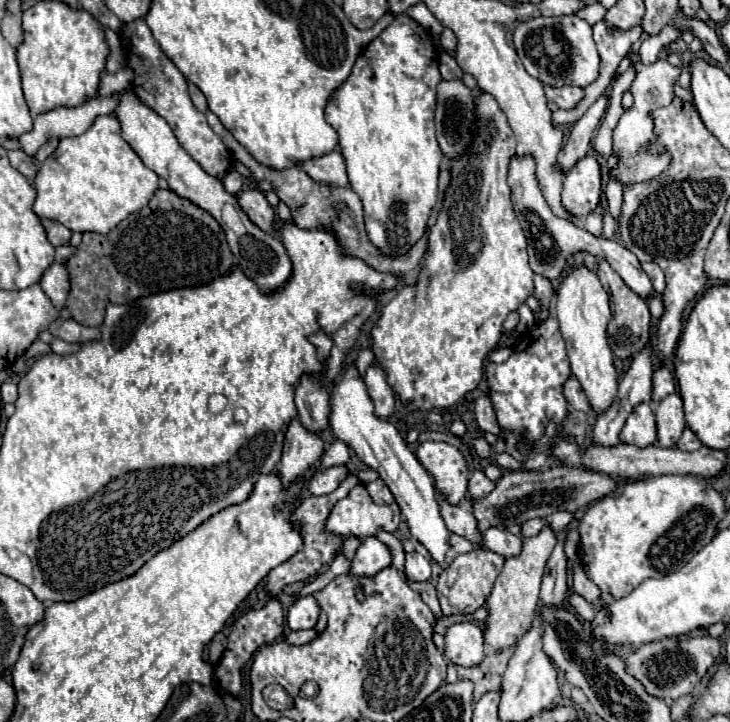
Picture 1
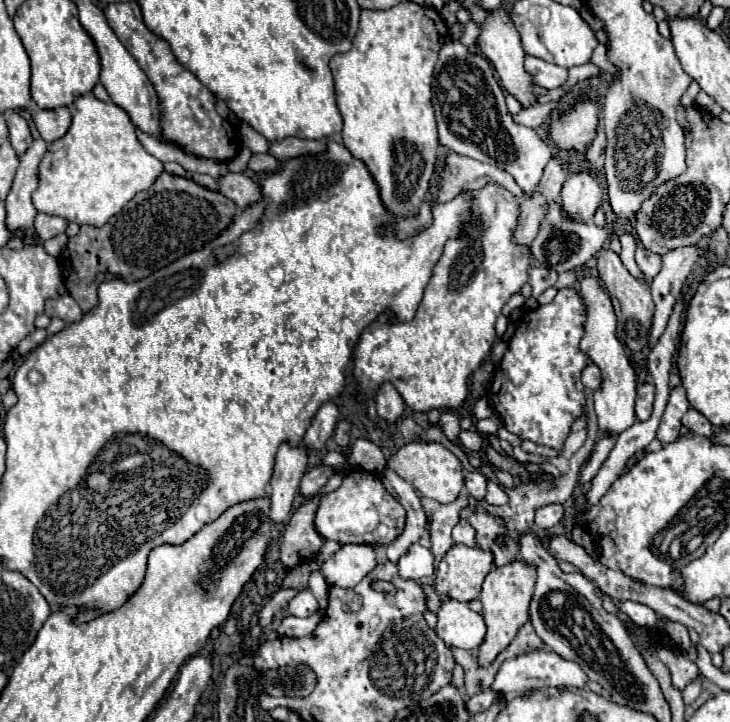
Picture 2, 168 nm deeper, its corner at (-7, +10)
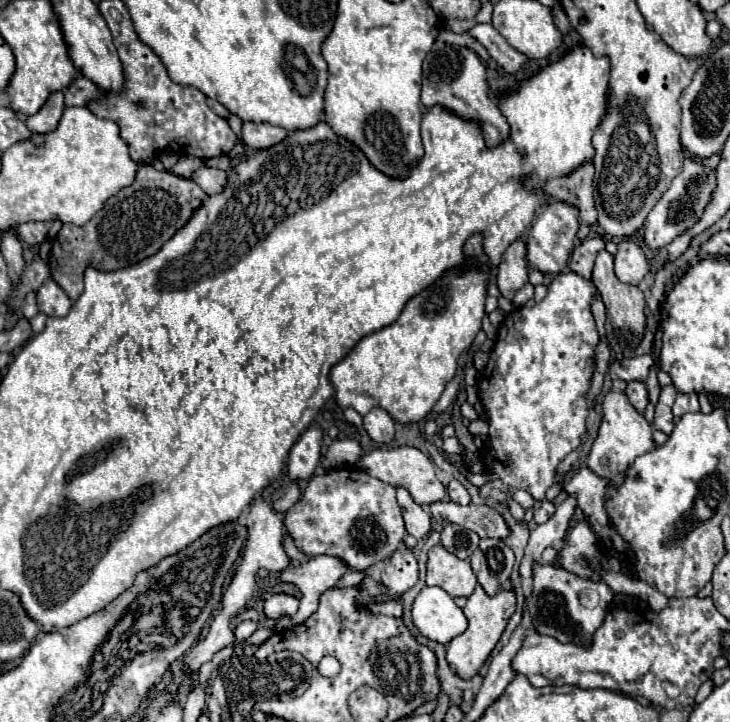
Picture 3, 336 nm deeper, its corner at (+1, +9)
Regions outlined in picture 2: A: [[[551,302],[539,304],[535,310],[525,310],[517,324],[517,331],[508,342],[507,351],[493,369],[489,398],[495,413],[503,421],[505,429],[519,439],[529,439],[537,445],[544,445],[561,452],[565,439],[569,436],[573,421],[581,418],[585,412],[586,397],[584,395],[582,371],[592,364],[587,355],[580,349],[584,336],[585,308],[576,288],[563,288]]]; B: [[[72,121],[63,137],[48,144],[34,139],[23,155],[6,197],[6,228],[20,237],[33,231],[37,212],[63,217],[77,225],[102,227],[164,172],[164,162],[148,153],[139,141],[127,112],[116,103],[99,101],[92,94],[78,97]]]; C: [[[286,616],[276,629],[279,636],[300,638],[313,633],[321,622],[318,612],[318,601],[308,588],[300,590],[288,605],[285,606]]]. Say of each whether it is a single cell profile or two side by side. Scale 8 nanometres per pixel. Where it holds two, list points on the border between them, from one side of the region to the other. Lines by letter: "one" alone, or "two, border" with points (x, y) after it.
A: one
B: two, border (48, 144), (38, 163), (38, 184), (31, 196), (31, 202), (38, 211)
C: two, border (318, 612), (304, 617), (292, 614), (287, 615)

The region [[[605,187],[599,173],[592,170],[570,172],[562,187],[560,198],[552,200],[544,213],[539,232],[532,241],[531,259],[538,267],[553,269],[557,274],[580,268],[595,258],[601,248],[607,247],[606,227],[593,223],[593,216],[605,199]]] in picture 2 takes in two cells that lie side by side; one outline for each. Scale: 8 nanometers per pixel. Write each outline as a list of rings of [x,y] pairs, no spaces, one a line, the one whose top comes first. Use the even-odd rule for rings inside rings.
[[[592,170],[570,172],[560,193],[566,216],[586,222],[593,220],[605,197],[605,187],[599,173]]]
[[[556,198],[548,204],[541,221],[539,232],[532,241],[531,259],[538,267],[553,269],[557,274],[580,268],[595,258],[601,248],[607,247],[608,234],[606,227],[599,227],[593,221],[570,219],[562,210],[562,199]]]

